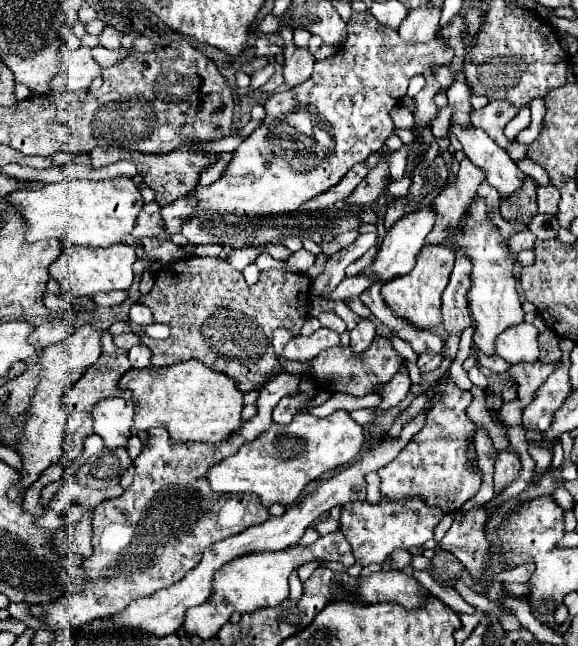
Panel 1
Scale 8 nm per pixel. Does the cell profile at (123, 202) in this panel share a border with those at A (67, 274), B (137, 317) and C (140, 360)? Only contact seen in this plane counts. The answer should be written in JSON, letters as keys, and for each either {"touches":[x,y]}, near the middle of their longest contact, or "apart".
{"A":{"touches":[93,246]},"B":"apart","C":"apart"}

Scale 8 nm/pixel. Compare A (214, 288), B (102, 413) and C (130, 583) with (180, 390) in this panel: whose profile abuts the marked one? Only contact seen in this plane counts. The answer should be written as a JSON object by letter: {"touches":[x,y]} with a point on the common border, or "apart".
{"A":{"touches":[207,365]},"B":{"touches":[134,411]},"C":{"touches":[184,441]}}

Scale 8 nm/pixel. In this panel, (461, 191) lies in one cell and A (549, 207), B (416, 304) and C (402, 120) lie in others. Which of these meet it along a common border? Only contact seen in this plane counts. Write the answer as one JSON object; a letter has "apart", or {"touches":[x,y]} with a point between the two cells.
{"A":"apart","B":{"touches":[434,243]},"C":"apart"}

